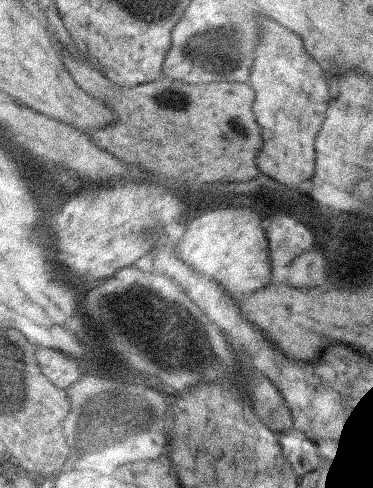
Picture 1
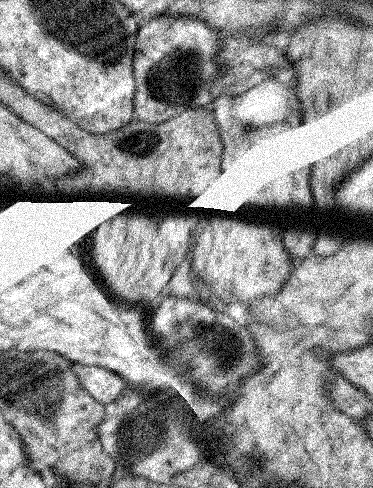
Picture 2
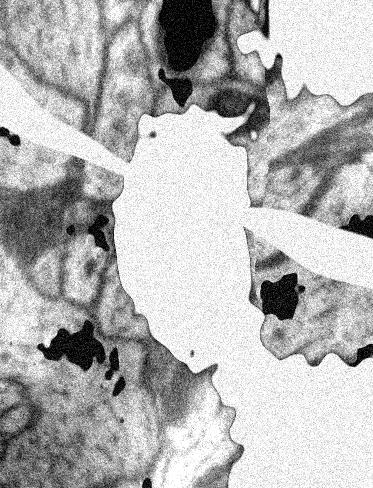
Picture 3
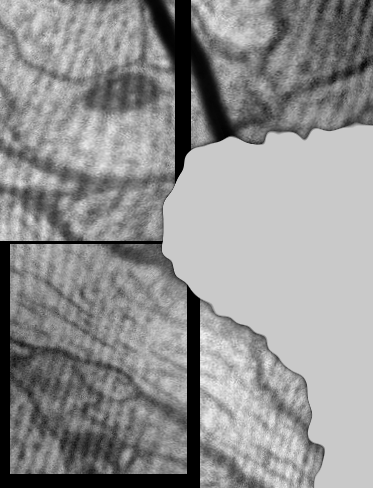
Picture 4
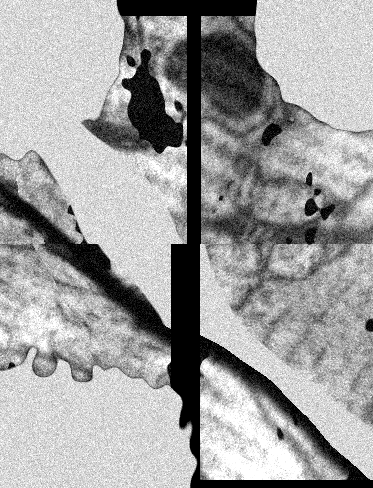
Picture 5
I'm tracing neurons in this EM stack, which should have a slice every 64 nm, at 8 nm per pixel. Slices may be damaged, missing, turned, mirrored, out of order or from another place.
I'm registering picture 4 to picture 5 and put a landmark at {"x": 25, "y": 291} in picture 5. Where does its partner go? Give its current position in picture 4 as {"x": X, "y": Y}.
{"x": 73, "y": 309}

